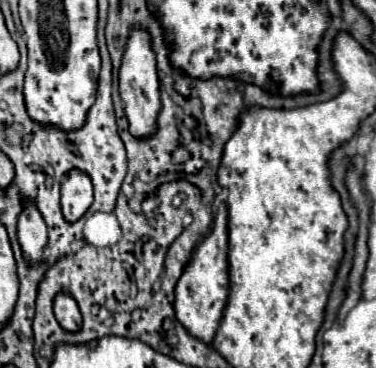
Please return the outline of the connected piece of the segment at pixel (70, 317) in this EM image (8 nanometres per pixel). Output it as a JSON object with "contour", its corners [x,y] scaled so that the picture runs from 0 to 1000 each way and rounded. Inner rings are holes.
{"contour":[[[152,796],[141,818],[141,845],[157,883],[178,899],[210,899],[215,889],[215,851],[205,818],[184,796]]]}

